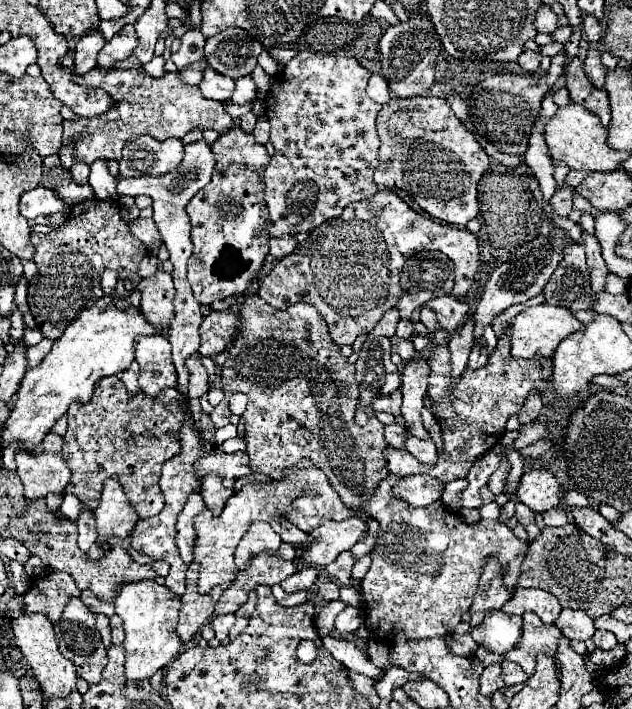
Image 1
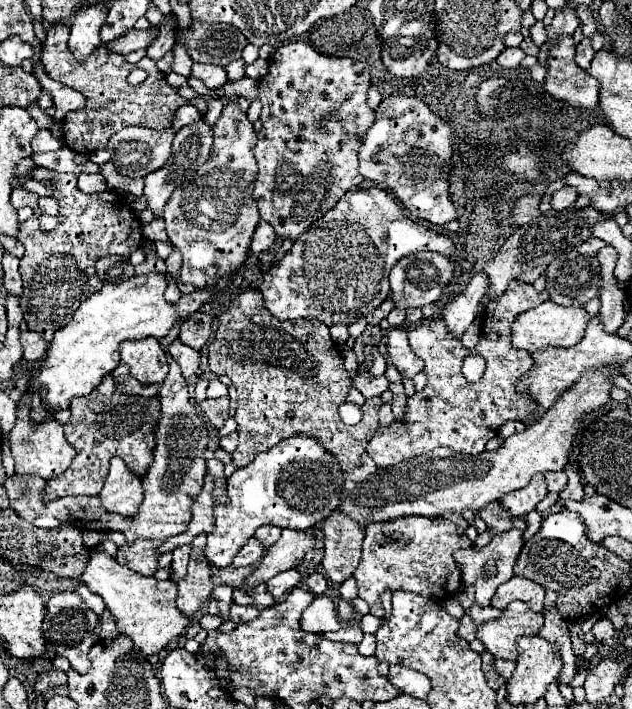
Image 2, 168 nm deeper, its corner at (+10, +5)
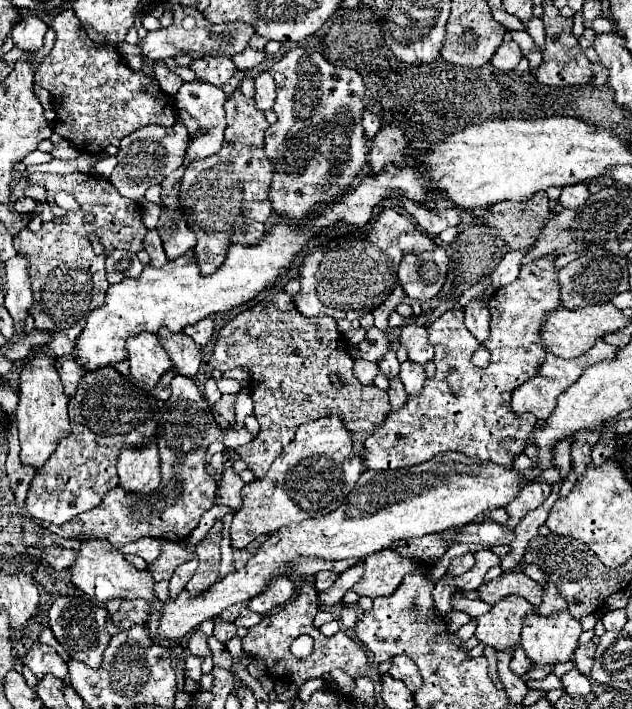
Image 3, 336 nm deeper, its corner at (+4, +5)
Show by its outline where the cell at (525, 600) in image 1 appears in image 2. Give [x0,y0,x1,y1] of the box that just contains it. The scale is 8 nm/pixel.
[491,576,545,612]

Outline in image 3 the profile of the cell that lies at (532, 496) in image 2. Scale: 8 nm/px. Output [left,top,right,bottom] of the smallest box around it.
[505,482,551,530]

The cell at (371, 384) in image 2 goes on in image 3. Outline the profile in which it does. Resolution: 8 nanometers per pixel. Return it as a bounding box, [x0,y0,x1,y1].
[353,360,379,384]

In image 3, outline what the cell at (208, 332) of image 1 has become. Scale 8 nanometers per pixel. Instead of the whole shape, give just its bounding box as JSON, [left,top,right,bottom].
[183,318,213,346]

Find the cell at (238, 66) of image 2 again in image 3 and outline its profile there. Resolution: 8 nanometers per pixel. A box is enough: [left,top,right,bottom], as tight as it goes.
[233,48,265,70]

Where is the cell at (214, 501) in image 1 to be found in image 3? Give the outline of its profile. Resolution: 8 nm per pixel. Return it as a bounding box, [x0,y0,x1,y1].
[215,456,243,510]

